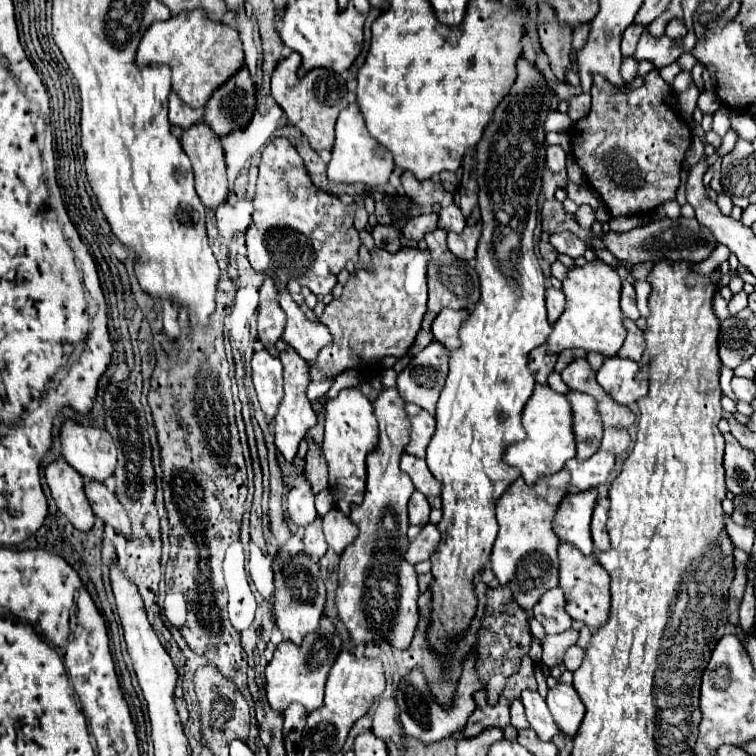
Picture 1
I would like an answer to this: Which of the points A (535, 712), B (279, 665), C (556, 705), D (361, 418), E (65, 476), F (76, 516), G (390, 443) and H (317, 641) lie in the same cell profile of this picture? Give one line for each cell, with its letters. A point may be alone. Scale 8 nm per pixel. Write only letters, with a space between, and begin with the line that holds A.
A
B H
C
D
E F
G

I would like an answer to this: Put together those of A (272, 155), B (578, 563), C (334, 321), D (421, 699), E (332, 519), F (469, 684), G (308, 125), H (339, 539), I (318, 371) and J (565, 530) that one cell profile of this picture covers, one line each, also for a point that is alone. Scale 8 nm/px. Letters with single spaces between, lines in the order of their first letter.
A
B
C I
D F
E H
G
J

